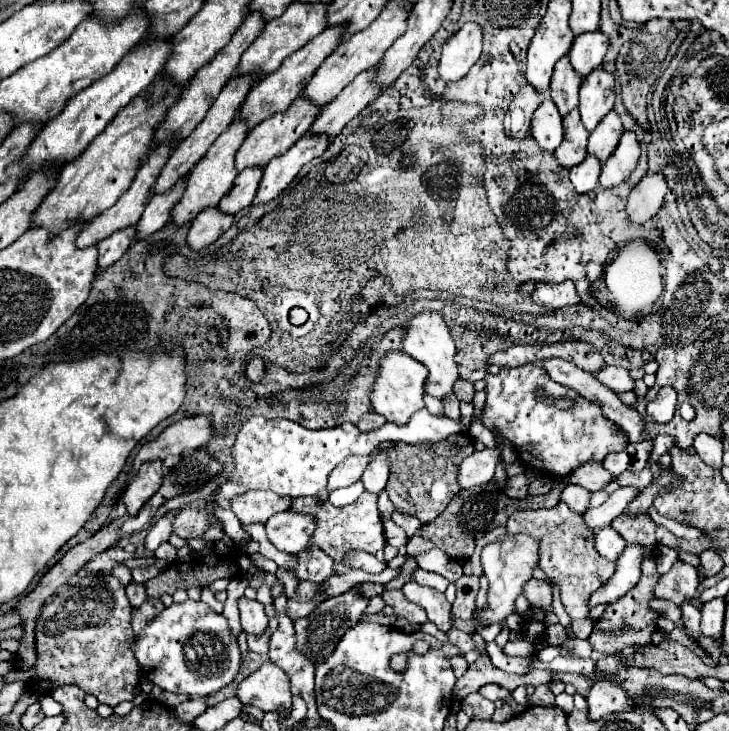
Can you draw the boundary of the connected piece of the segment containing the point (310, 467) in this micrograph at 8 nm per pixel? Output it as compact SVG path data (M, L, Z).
M460 401L460 419L450 419L446 415L432 415L428 413L428 409L420 409L416 411L416 415L410 417L408 423L404 425L396 425L396 423L384 423L380 429L374 429L374 431L368 431L368 433L362 433L354 423L344 423L344 425L338 425L338 427L332 427L332 429L306 429L290 419L264 419L264 417L248 417L244 423L242 423L242 429L236 437L236 443L232 447L232 457L236 459L236 471L234 475L222 483L222 487L216 491L216 501L212 505L208 505L208 513L212 513L212 509L216 505L222 505L222 507L230 507L228 501L236 495L242 495L250 489L270 489L278 495L288 495L288 497L312 497L316 495L318 491L326 489L326 483L328 483L328 475L330 471L344 459L344 457L350 457L350 455L356 455L356 453L362 453L362 455L368 455L372 453L372 449L386 441L386 439L402 439L404 443L422 443L422 441L442 441L450 435L456 435L456 433L462 433L466 427L470 427L472 423L472 415L474 415L476 407L472 401Z

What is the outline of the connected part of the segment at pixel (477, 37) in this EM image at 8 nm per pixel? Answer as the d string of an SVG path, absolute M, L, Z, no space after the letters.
M464 23L458 33L442 45L438 73L444 81L462 79L482 53L482 27L478 23Z

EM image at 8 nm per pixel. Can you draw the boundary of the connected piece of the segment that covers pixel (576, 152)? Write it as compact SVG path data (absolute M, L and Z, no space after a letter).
M574 109L572 113L568 113L564 117L564 141L554 151L560 165L570 169L584 161L584 157L588 155L588 151L586 151L588 135L590 133L584 129L578 109Z

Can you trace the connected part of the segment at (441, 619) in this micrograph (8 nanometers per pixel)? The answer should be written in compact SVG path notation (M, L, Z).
M408 581L402 587L402 593L416 605L424 607L428 613L428 621L432 621L438 629L442 629L444 633L452 627L452 613L450 613L450 603L446 601L444 593L430 589L430 587L422 587L414 581Z

